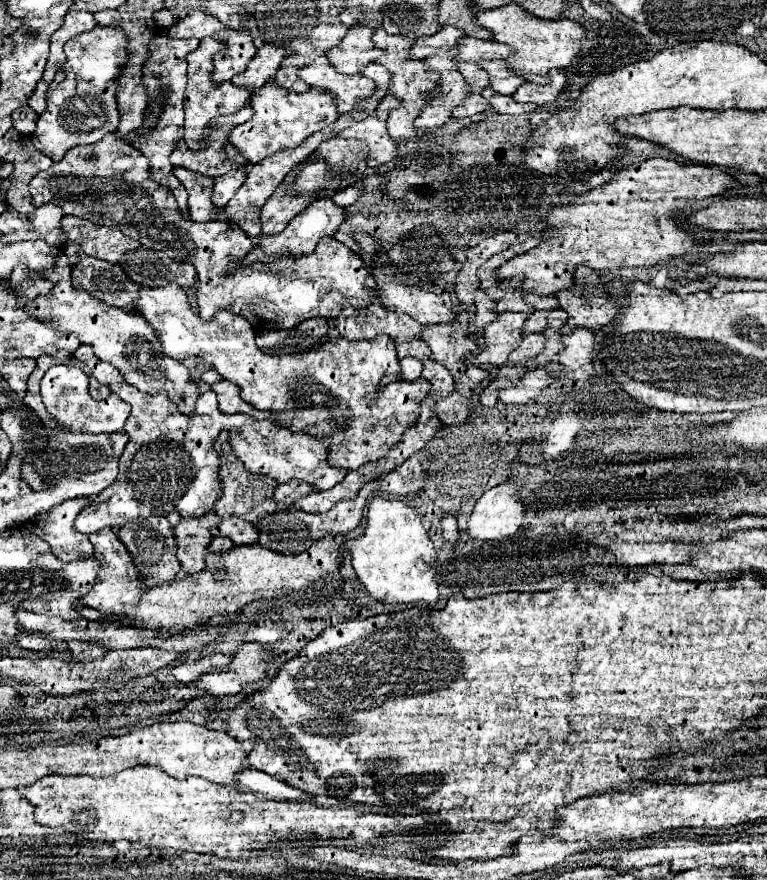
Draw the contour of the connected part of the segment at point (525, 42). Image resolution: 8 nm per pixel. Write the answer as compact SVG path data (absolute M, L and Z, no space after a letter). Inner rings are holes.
M515 3L477 13L475 19L479 25L495 33L495 41L507 43L517 51L507 61L515 71L521 71L527 77L527 81L533 81L533 83L549 83L551 69L569 67L573 57L581 51L581 41L585 39L585 31L577 21L571 21L571 19L545 21L535 15L529 15L529 11L525 11L523 7L517 7Z

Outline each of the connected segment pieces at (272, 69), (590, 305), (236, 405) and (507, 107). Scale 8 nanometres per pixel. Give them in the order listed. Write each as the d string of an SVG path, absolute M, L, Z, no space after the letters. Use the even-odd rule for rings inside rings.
M263 45L257 55L249 61L249 67L241 73L235 75L231 79L233 85L239 87L251 87L257 89L261 85L265 85L265 81L273 79L273 75L277 73L277 69L281 67L281 61L285 55L291 55L293 51L285 49L285 47L275 47L275 45Z
M585 265L577 267L575 285L569 291L557 293L557 299L561 309L569 313L569 331L577 327L597 331L599 325L609 325L619 313L615 297L601 291L601 285L597 285L597 279L589 275L589 267Z
M219 381L215 385L211 385L211 389L217 393L217 399L219 399L219 409L223 413L247 413L255 419L264 420L269 418L269 413L265 411L259 411L255 409L253 405L245 403L241 399L241 389L235 385L235 383L229 383L229 381Z
M487 87L483 91L485 99L489 99L491 107L497 111L497 113L509 113L509 115L519 115L519 113L529 113L533 111L535 107L531 103L519 103L515 101L513 97L505 97L505 95L499 95L495 89Z

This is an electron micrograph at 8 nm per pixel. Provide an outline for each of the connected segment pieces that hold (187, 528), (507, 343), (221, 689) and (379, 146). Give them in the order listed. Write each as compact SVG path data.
M217 513L203 515L201 519L185 517L175 527L177 557L185 573L201 573L205 569L205 549L211 543L211 527L221 523Z
M501 313L491 325L487 325L485 343L487 349L473 355L471 361L481 365L501 367L509 361L509 353L519 347L523 339L523 325L527 321L525 313Z
M245 643L233 657L229 671L213 671L189 687L205 689L213 695L237 695L247 683L267 677L267 661L271 657L273 653L265 645Z
M387 95L381 105L377 107L377 113L363 119L363 121L357 121L353 127L341 131L341 137L345 139L359 139L359 141L365 141L369 145L369 159L367 159L367 165L369 167L379 167L387 161L391 161L393 157L397 157L397 145L395 141L389 137L387 133L387 115L397 109L401 105L401 101L395 97L395 95Z

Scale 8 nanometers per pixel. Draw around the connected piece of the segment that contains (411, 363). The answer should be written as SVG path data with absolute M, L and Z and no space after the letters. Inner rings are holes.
M401 359L401 379L419 379L423 371L423 363L419 359Z

